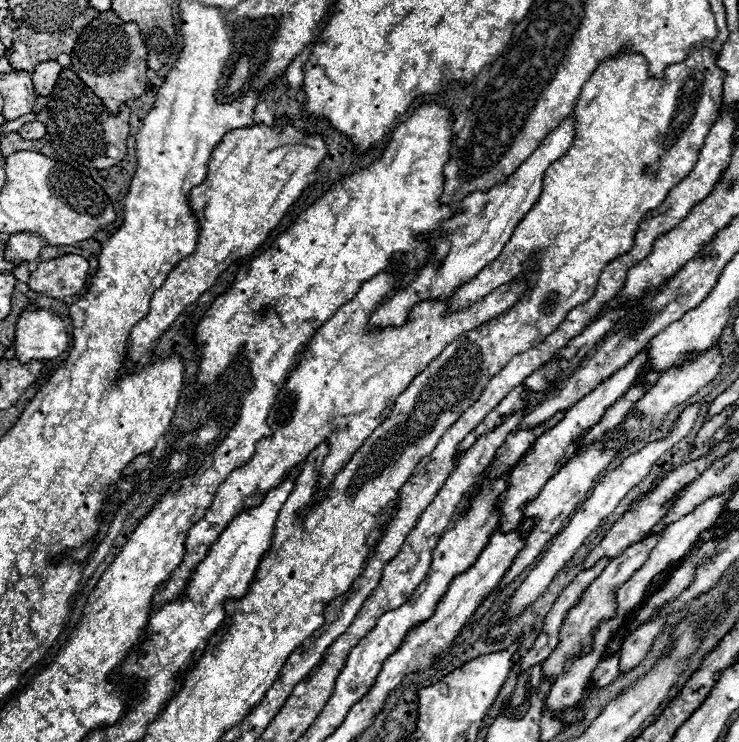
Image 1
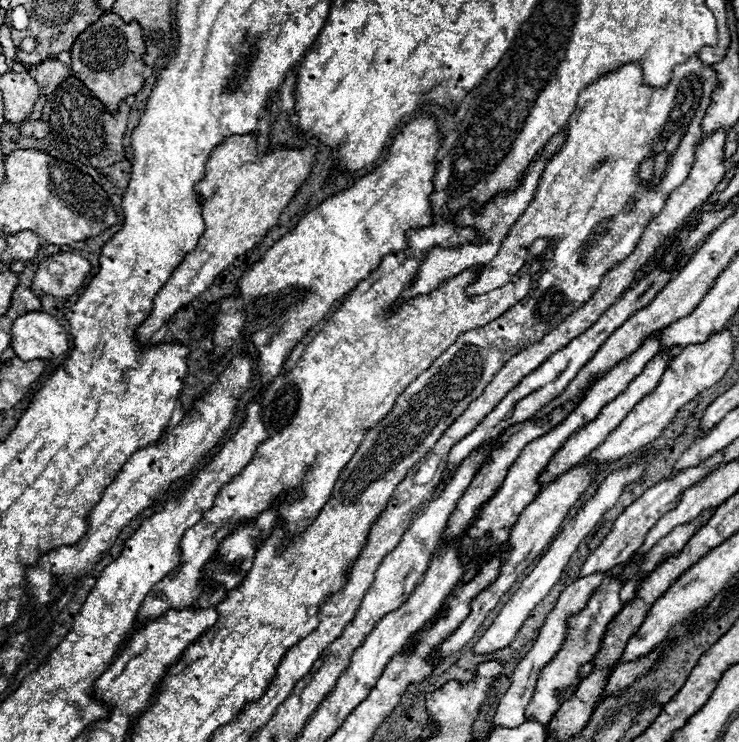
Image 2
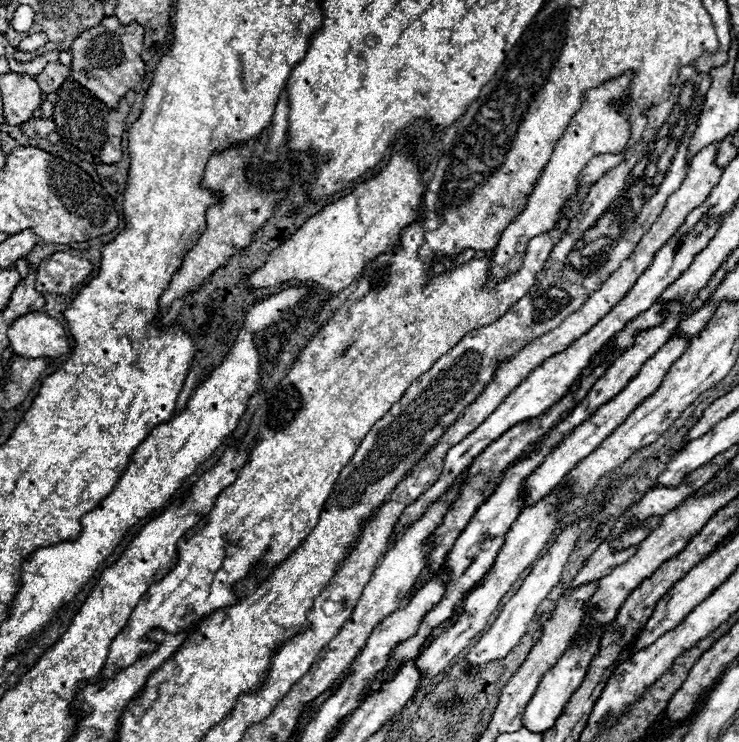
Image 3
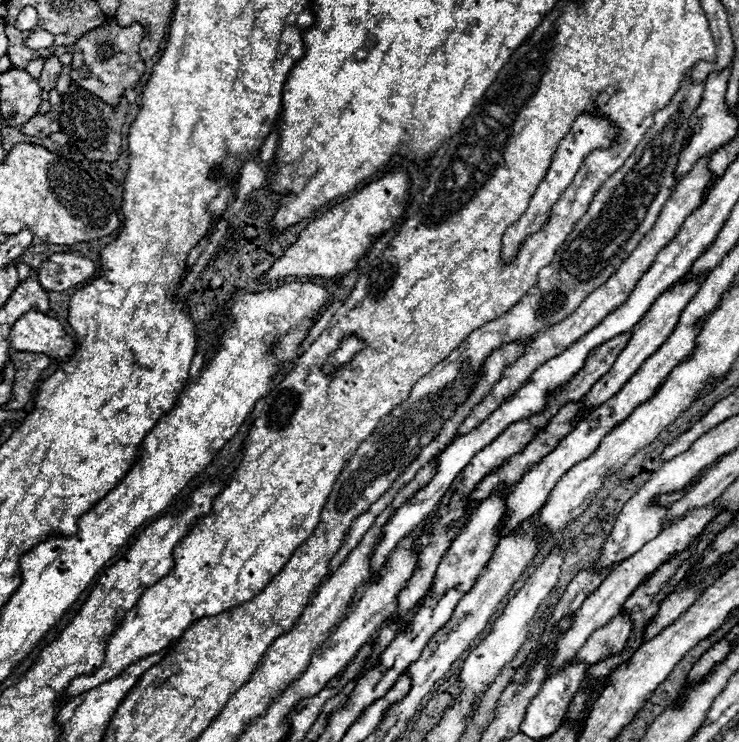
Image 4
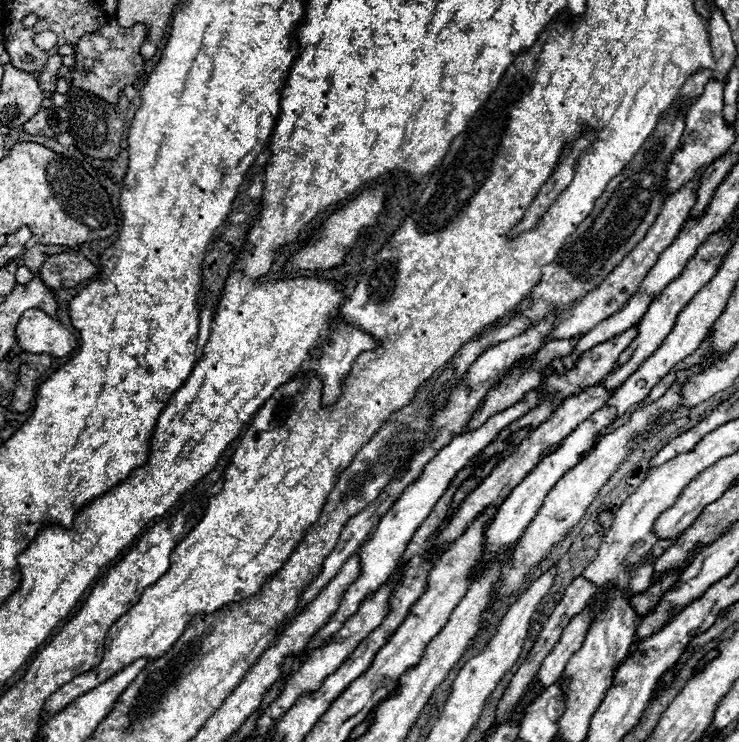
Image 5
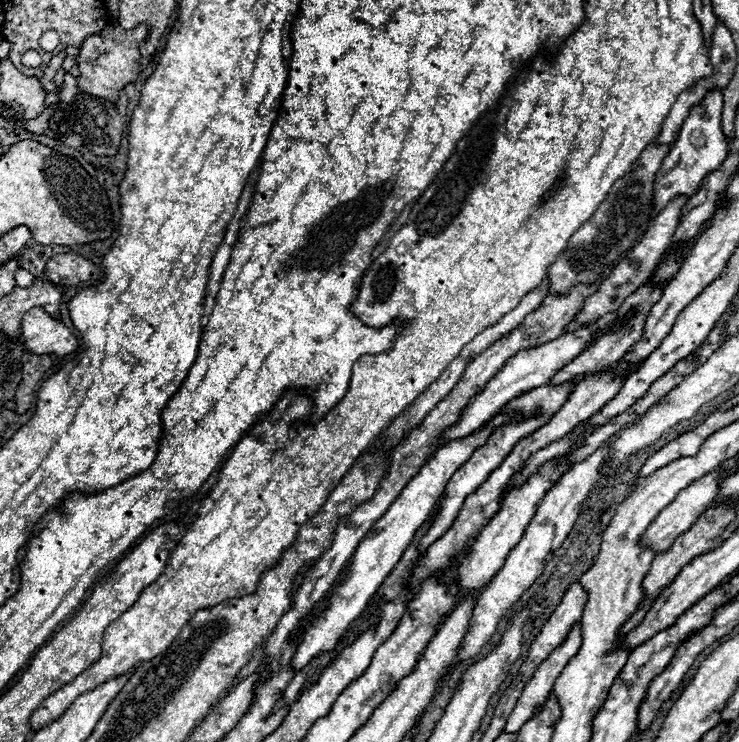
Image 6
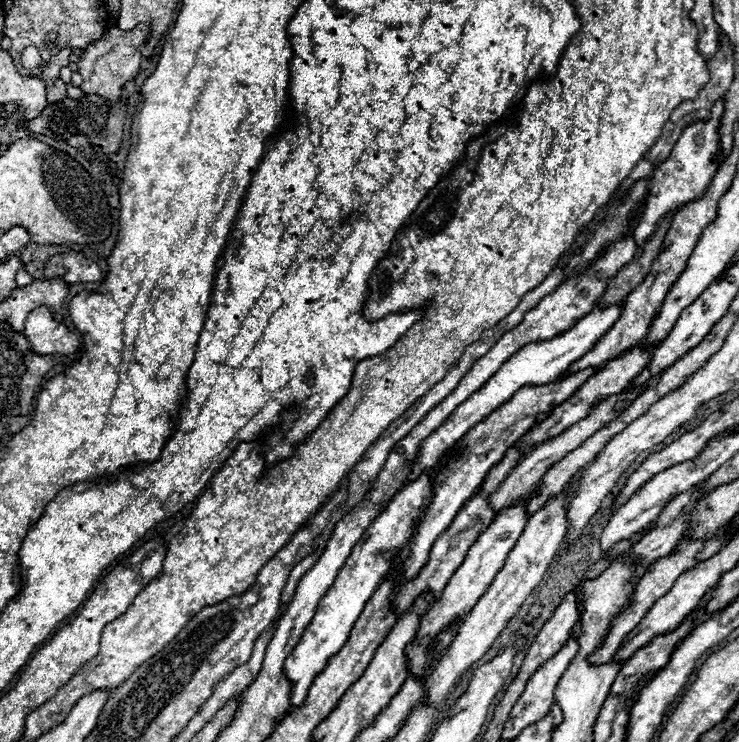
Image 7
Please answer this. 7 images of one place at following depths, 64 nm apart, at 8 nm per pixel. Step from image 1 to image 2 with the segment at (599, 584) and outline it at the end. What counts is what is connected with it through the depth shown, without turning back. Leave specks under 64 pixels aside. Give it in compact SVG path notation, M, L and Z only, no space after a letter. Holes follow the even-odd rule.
M634 552L626 562L622 564L616 564L614 568L610 568L604 578L602 578L602 584L596 588L596 592L592 592L592 596L588 598L588 604L584 610L580 610L578 614L570 616L568 618L568 630L566 630L566 642L564 646L560 648L560 654L556 654L542 670L540 670L540 676L538 676L538 682L536 682L536 692L532 696L532 702L528 704L528 710L526 710L526 718L534 716L540 724L548 724L554 716L554 712L558 710L558 700L554 698L554 690L562 690L566 688L568 684L572 684L578 676L578 668L592 660L594 654L598 654L600 650L600 640L604 636L604 630L606 626L610 624L610 620L620 612L622 608L622 602L618 598L618 592L622 588L622 580L620 576L624 574L624 570L630 566L630 562L634 562L638 558L638 552Z

